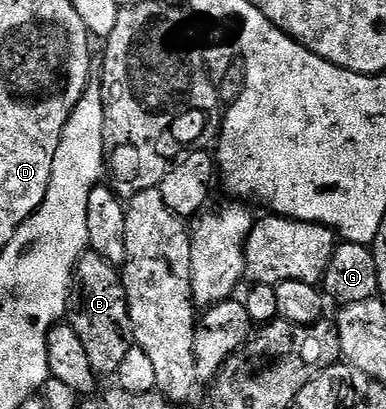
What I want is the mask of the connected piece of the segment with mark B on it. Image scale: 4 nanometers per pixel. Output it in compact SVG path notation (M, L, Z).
M85 251L76 264L76 271L72 273L72 294L68 297L66 320L72 325L78 338L82 338L92 368L98 374L119 373L122 358L126 358L126 354L130 354L134 347L130 310L117 265L111 264L98 252Z

